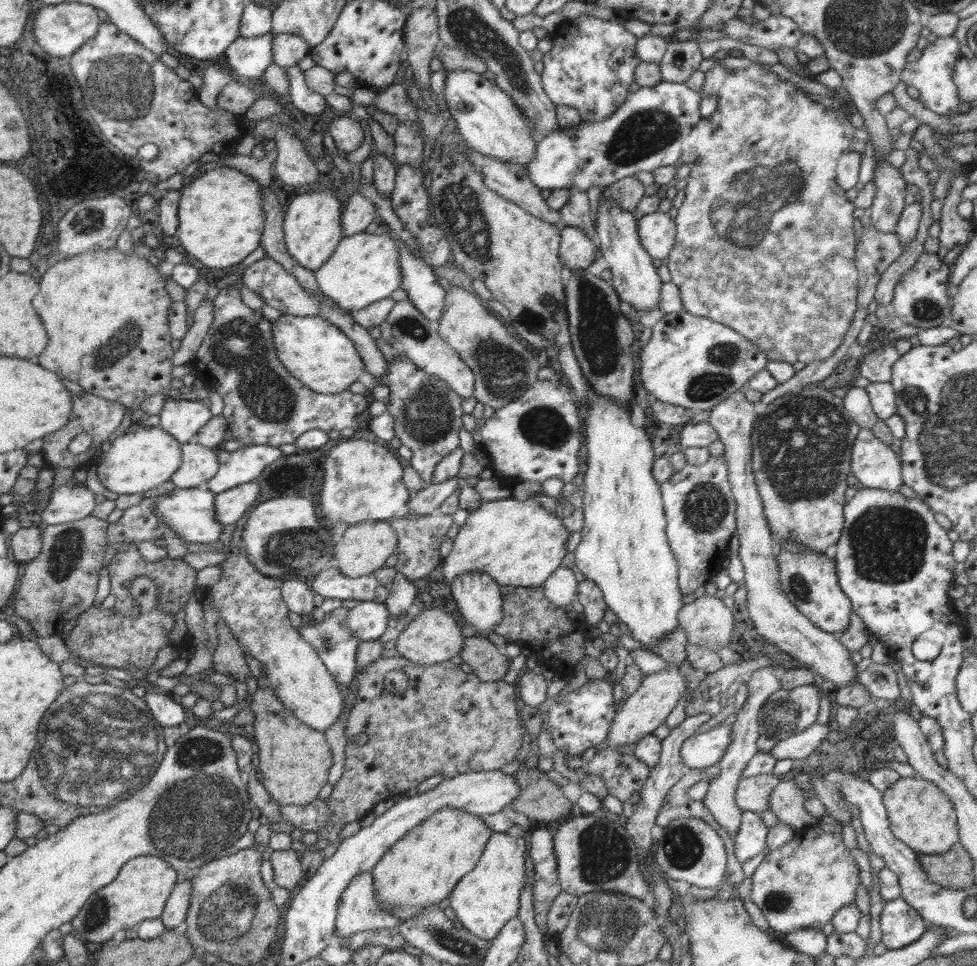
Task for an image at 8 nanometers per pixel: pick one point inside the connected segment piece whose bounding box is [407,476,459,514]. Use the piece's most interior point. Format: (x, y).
(426, 501)

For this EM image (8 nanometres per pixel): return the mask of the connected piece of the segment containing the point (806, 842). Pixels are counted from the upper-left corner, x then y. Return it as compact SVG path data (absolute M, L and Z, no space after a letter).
M820 823L811 824L801 831L796 831L792 840L784 846L767 854L751 876L752 890L750 900L758 905L769 924L769 928L783 935L797 930L822 929L831 922L835 912L842 906L856 902L857 888L862 885L860 870L850 850L842 842L841 835L825 832Z

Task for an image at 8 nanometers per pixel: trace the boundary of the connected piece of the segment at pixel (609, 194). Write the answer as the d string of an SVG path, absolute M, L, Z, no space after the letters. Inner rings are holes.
M630 176L601 188L601 196L608 203L616 203L618 209L634 214L640 200L645 196L644 189L645 186L636 177Z

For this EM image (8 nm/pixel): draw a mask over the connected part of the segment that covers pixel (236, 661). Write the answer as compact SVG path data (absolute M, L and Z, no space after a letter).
M218 619L216 623L216 636L218 636L218 647L213 653L214 670L217 673L232 675L237 681L235 684L246 682L249 678L249 669L243 650L222 619Z

